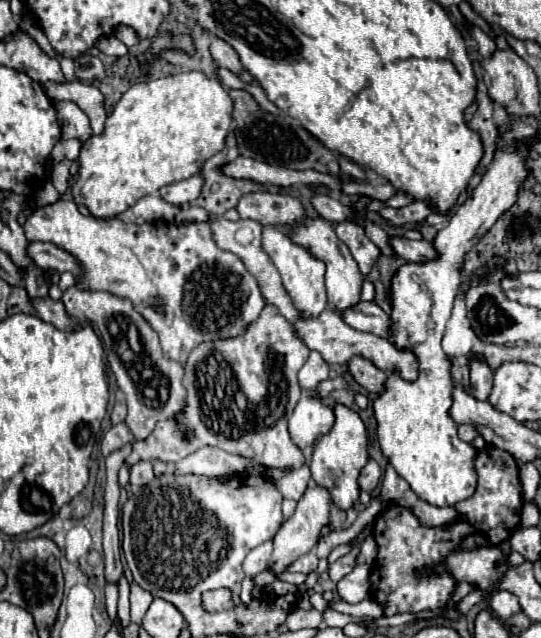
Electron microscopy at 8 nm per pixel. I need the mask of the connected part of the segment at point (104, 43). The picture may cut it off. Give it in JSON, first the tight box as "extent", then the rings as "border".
{"extent":[96,35,128,57],"border":[[[110,35],[110,37],[100,37],[98,43],[96,43],[96,47],[98,47],[102,53],[112,55],[112,57],[124,57],[124,55],[128,55],[126,45],[124,45],[120,39],[116,39],[114,35]]]}

